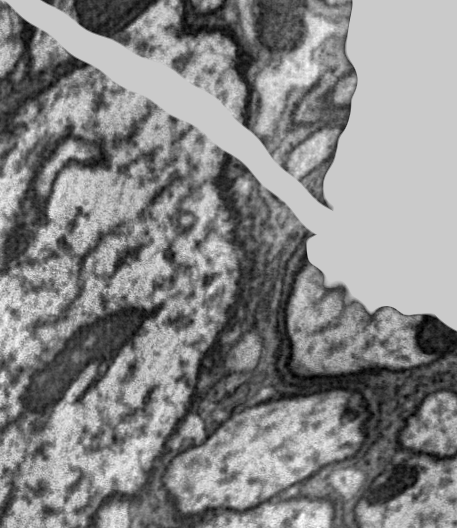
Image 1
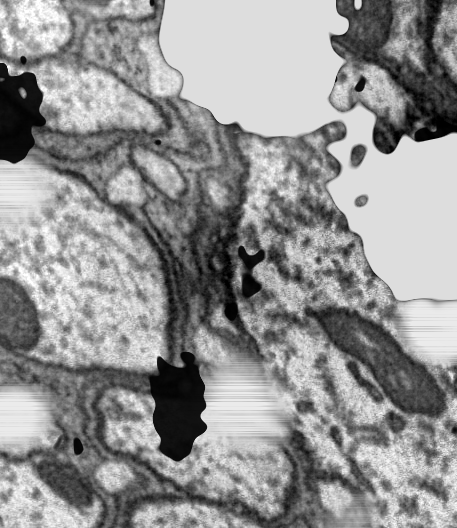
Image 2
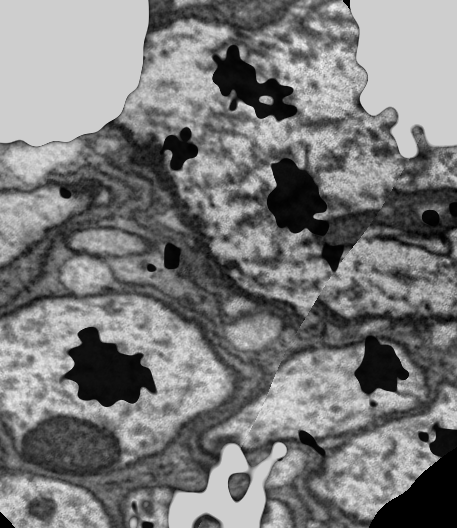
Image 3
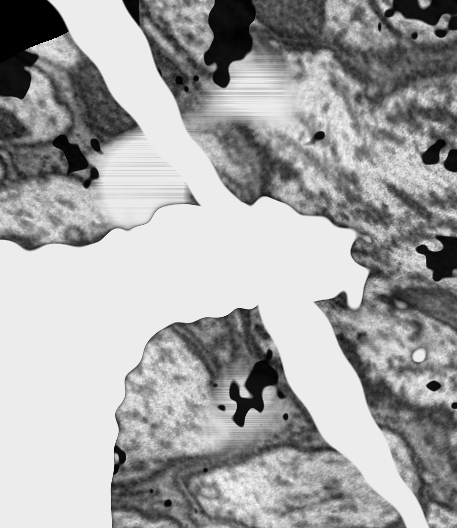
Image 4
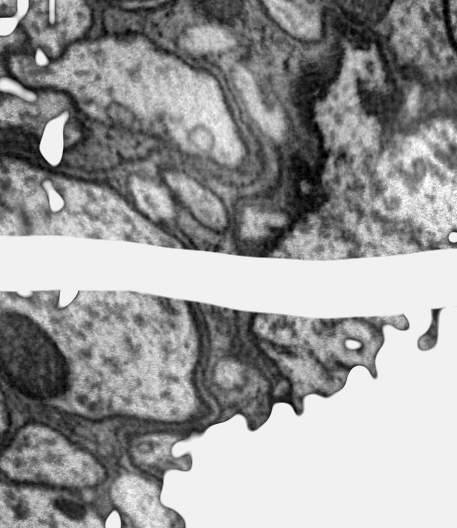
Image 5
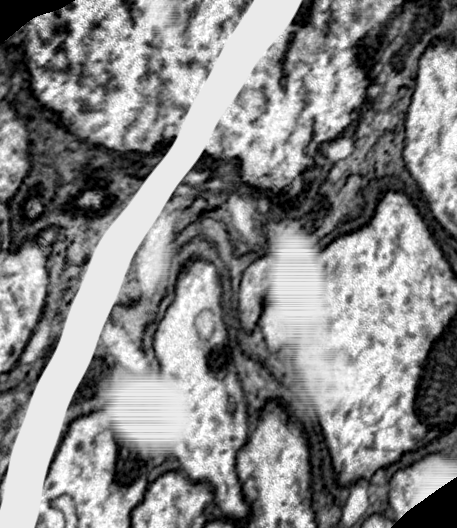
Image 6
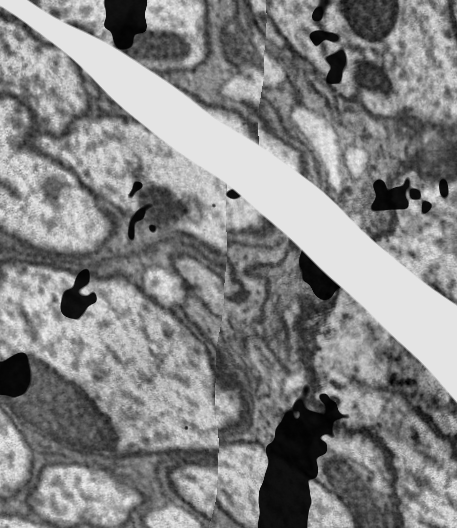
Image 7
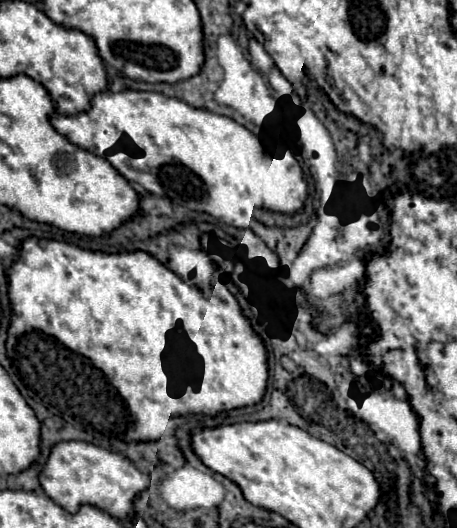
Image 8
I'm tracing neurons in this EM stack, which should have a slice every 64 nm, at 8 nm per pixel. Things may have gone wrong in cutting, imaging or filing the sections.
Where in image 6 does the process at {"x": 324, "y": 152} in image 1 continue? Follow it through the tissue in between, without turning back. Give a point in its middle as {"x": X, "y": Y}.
{"x": 258, "y": 277}

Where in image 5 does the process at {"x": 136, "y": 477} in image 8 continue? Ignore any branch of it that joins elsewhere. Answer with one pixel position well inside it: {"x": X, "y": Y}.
{"x": 38, "y": 454}

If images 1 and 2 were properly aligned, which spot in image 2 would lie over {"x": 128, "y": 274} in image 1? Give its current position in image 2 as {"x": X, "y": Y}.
{"x": 322, "y": 265}

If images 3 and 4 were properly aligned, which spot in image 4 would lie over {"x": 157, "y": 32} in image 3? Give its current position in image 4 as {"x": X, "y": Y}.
{"x": 297, "y": 49}

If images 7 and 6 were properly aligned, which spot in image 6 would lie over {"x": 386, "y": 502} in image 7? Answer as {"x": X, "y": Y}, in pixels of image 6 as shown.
{"x": 398, "y": 12}

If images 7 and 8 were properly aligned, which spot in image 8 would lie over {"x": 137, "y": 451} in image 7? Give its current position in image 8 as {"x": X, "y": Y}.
{"x": 138, "y": 429}

